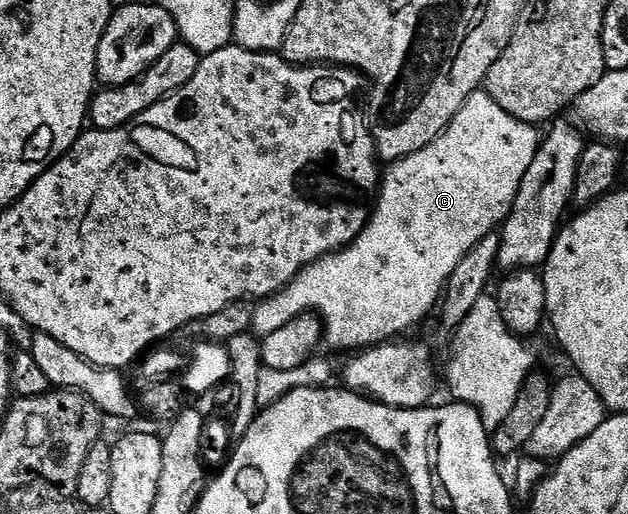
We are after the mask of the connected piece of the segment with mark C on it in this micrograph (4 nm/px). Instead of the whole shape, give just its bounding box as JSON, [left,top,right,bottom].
[260,90,540,353]

